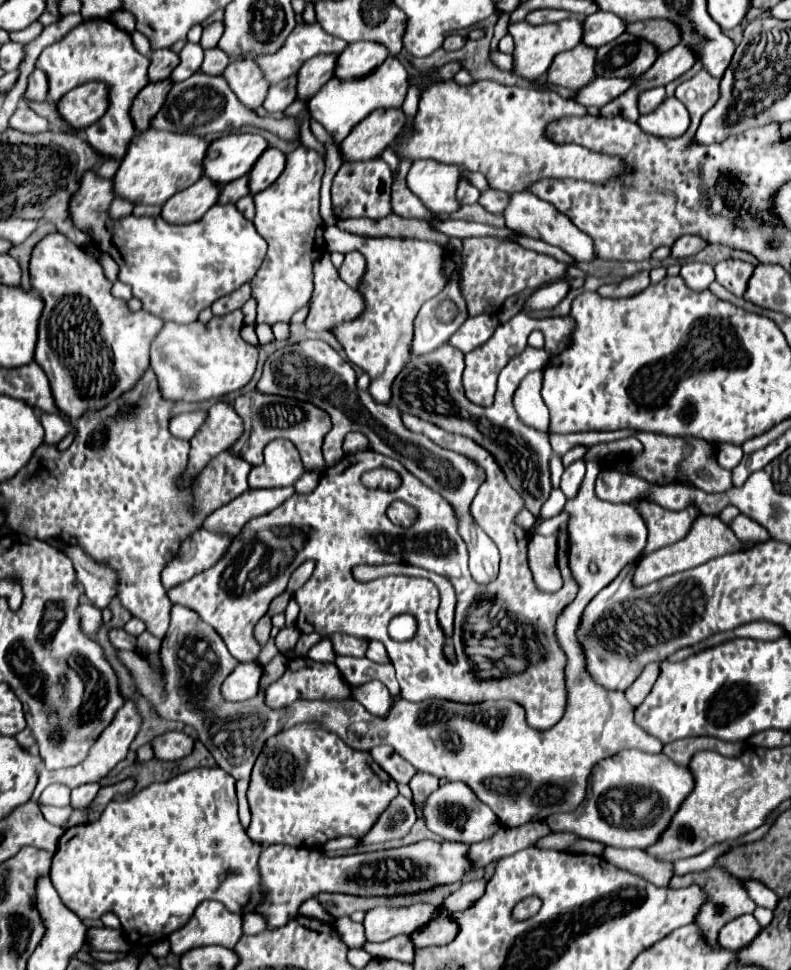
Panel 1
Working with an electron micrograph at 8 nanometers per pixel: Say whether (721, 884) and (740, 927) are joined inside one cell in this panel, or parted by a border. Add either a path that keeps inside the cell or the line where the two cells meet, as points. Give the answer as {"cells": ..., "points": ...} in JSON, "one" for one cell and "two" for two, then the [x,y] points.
{"cells":"two","points":[[718,945],[718,933],[725,924],[745,914],[753,915]]}

